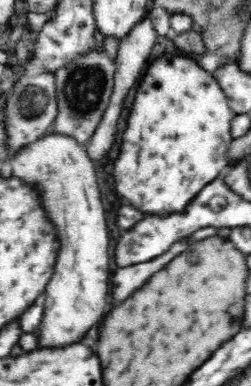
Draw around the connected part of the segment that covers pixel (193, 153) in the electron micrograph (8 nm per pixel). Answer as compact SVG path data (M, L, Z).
M173 52L162 53L154 61L149 61L139 82L114 163L116 193L123 202L134 205L144 213L180 211L202 187L219 178L218 173L228 165L226 145L230 145L233 139L230 119L234 113L228 101L228 96L213 74L198 64L198 57L186 53L182 57L182 54Z

